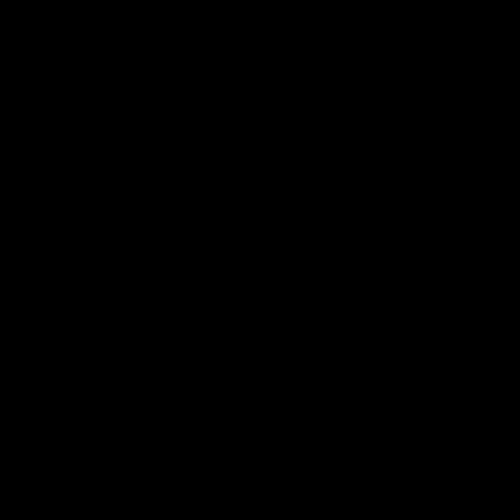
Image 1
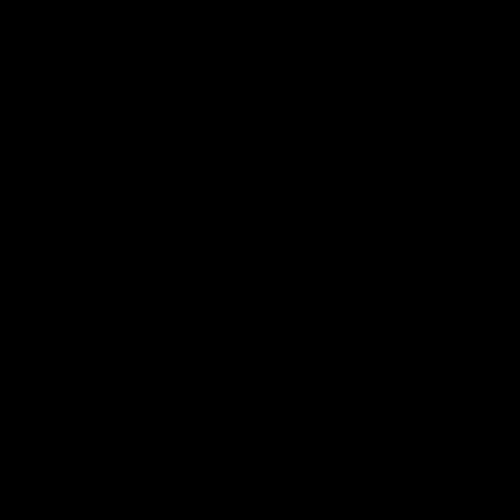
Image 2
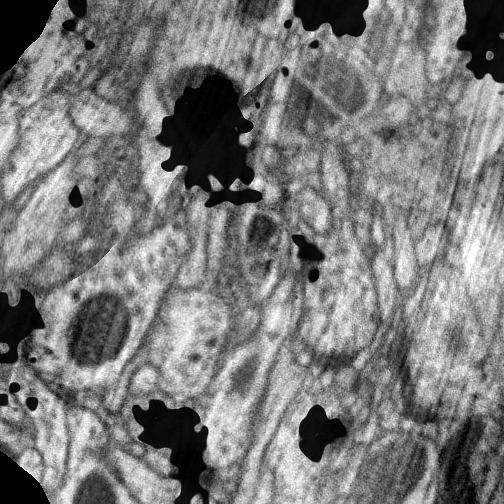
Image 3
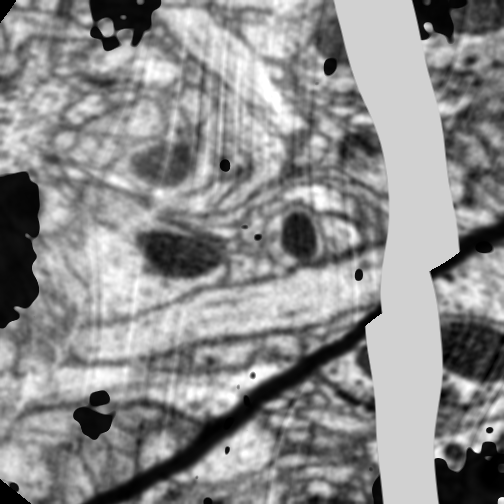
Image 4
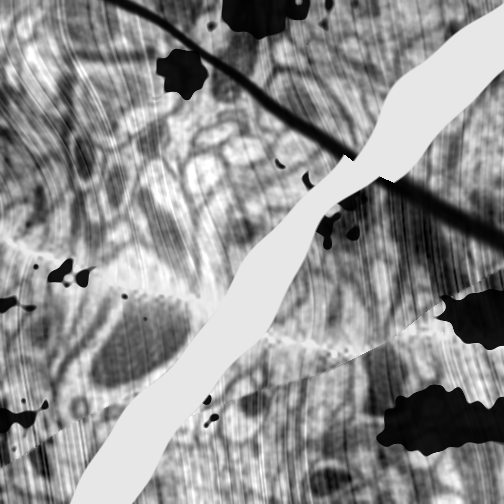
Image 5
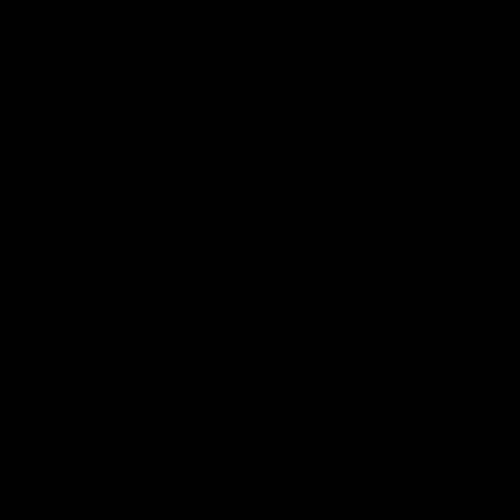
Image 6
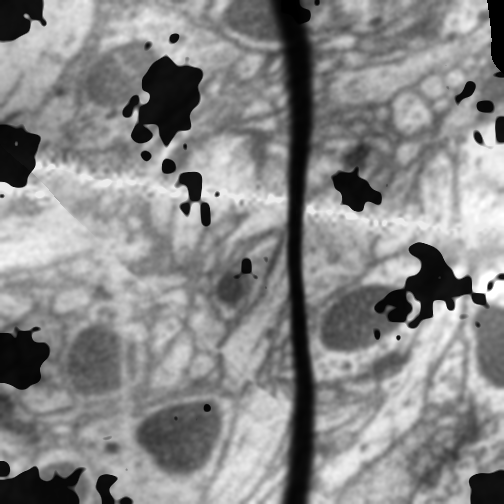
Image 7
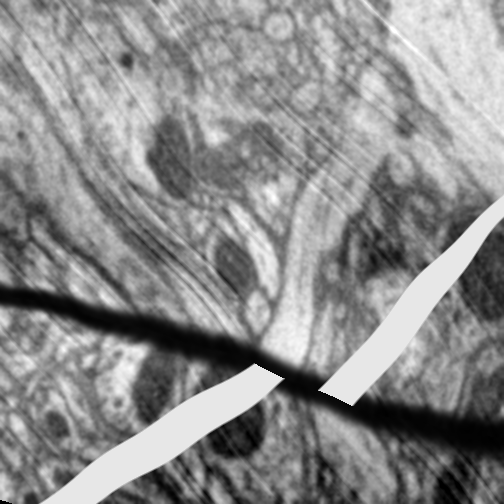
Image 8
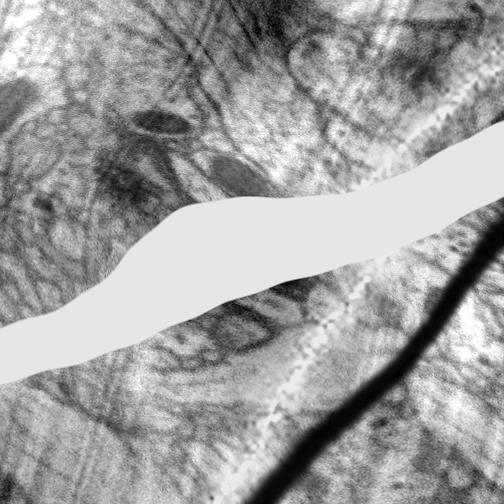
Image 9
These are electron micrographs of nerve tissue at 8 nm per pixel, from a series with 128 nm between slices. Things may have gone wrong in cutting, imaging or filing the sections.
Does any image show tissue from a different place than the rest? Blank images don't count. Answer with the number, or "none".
5

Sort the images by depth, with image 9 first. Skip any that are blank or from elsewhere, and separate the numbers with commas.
9, 8, 4, 7, 3

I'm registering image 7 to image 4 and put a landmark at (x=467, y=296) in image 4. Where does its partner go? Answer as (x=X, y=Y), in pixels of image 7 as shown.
(x=334, y=281)

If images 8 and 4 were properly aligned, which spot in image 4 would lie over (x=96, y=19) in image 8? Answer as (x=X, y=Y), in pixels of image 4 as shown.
(x=43, y=259)

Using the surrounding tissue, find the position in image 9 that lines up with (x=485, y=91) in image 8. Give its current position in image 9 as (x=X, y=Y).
(x=80, y=491)

